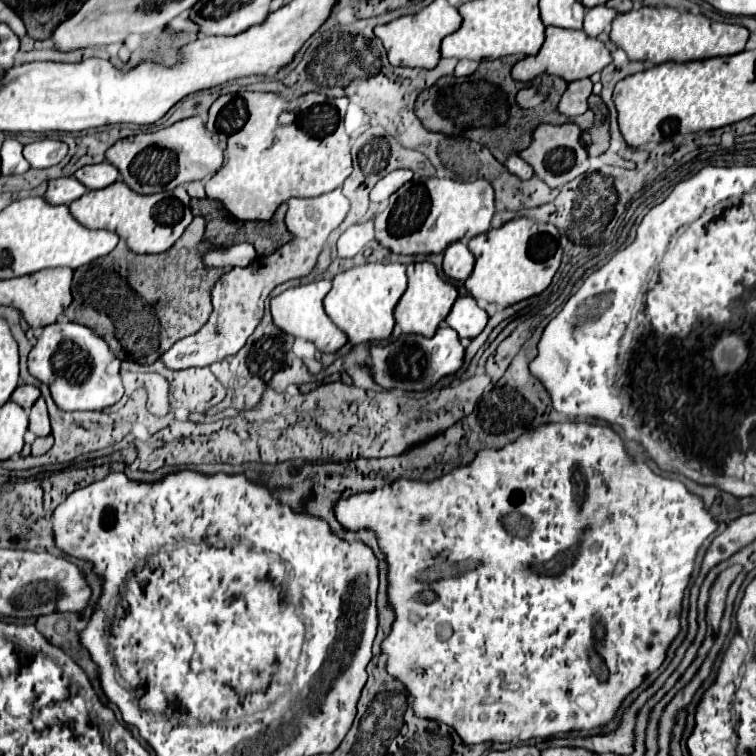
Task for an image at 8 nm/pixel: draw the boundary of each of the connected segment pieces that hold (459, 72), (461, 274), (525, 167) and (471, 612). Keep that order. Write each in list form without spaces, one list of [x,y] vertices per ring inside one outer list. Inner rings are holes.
[[[462,59],[462,61],[458,61],[458,65],[456,65],[456,71],[454,71],[454,75],[456,75],[456,77],[472,75],[472,73],[476,71],[476,67],[478,67],[478,63],[476,63],[476,61],[468,61],[468,59]]]
[[[462,241],[452,243],[446,253],[444,253],[444,265],[442,265],[444,273],[450,279],[456,281],[466,281],[474,269],[474,255],[470,253],[468,245]]]
[[[510,155],[508,159],[506,159],[506,163],[504,163],[504,167],[510,171],[510,173],[514,173],[514,175],[518,175],[520,179],[530,179],[532,175],[534,175],[534,171],[532,171],[532,167],[524,161],[524,159],[520,159],[518,155]]]
[[[554,421],[530,429],[520,439],[508,443],[502,449],[484,449],[474,457],[470,465],[458,467],[438,479],[396,479],[374,491],[342,495],[334,503],[334,515],[346,531],[374,531],[380,551],[386,555],[388,605],[396,615],[390,635],[382,641],[382,653],[386,653],[388,657],[386,673],[406,687],[406,693],[414,703],[414,715],[418,719],[444,721],[460,735],[466,745],[478,745],[486,741],[526,743],[534,737],[548,739],[552,735],[568,731],[592,731],[614,721],[618,717],[622,701],[642,685],[644,677],[650,671],[660,669],[660,665],[664,663],[670,643],[680,633],[682,599],[686,587],[690,585],[698,549],[702,547],[702,541],[706,541],[718,527],[718,523],[704,509],[700,495],[690,493],[682,481],[656,475],[646,461],[632,459],[632,455],[626,451],[624,439],[612,427]],[[592,651],[598,651],[608,667],[610,675],[606,683],[598,681],[590,667]]]

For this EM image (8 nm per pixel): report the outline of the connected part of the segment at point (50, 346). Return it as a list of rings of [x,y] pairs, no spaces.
[[[58,321],[44,327],[36,347],[30,351],[30,373],[46,383],[52,391],[54,403],[64,411],[100,411],[118,403],[124,395],[124,385],[118,373],[108,373],[108,365],[116,359],[108,343],[90,327]]]

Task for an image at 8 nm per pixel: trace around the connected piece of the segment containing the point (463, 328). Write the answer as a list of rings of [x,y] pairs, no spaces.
[[[470,295],[458,297],[450,315],[446,317],[446,323],[460,335],[460,337],[478,337],[482,329],[486,327],[488,315],[482,307],[478,307],[476,299]]]

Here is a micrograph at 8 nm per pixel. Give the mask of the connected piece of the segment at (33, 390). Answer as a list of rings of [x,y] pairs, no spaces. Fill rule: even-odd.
[[[18,385],[16,391],[12,393],[12,401],[16,401],[20,407],[30,411],[34,401],[40,397],[40,389],[34,385]]]

